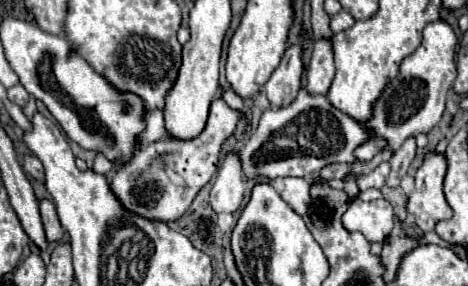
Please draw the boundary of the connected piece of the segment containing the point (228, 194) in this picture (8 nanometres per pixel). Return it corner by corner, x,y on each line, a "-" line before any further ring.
236,150
228,152
220,164
220,170
216,174
212,192
210,192
210,204
214,212
236,212
244,196
244,178
242,178
242,166
240,156

